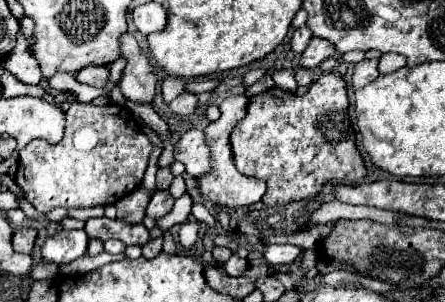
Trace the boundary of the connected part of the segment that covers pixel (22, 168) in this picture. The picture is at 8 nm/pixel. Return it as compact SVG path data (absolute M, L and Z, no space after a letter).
M74 93L68 97L70 107L62 141L52 145L34 139L20 149L16 183L40 213L48 213L54 207L96 207L120 201L140 185L154 149L148 135L138 127L136 117L124 105L96 107L80 103Z

